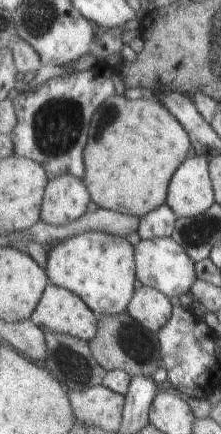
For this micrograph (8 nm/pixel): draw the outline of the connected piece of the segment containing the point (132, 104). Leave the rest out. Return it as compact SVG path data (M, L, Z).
M111 96L93 118L91 141L87 146L88 170L84 179L90 187L93 201L100 207L143 217L167 204L173 178L187 164L192 148L191 131L160 99Z

